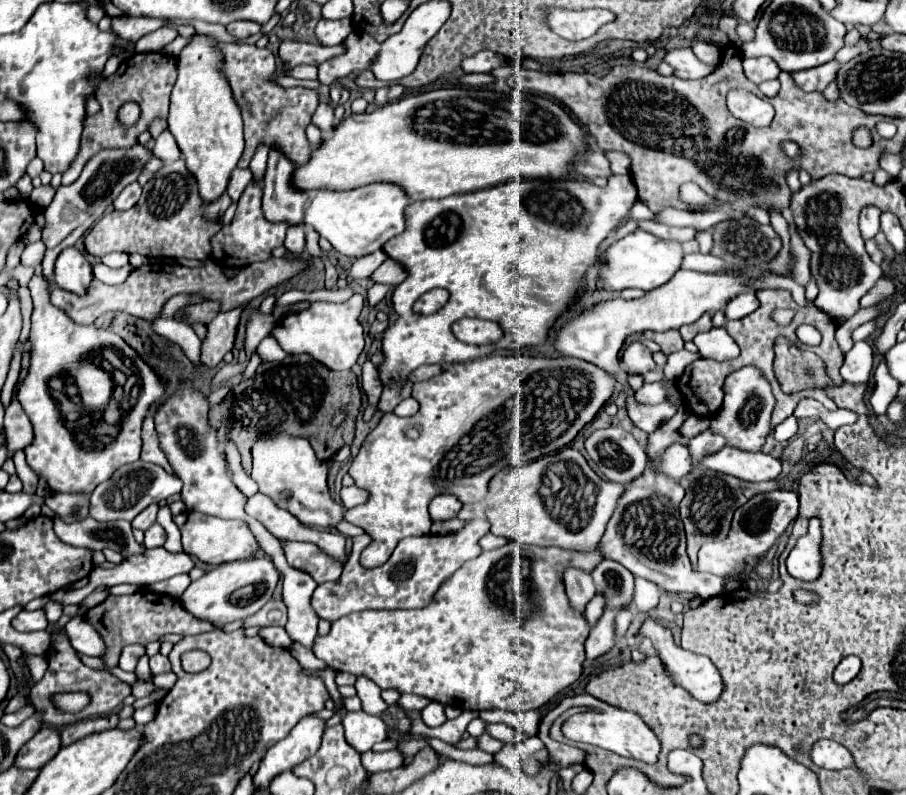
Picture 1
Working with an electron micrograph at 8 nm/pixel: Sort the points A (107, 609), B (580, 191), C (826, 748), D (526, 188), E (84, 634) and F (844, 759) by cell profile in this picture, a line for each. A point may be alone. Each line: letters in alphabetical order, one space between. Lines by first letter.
A
B D
C F
E

